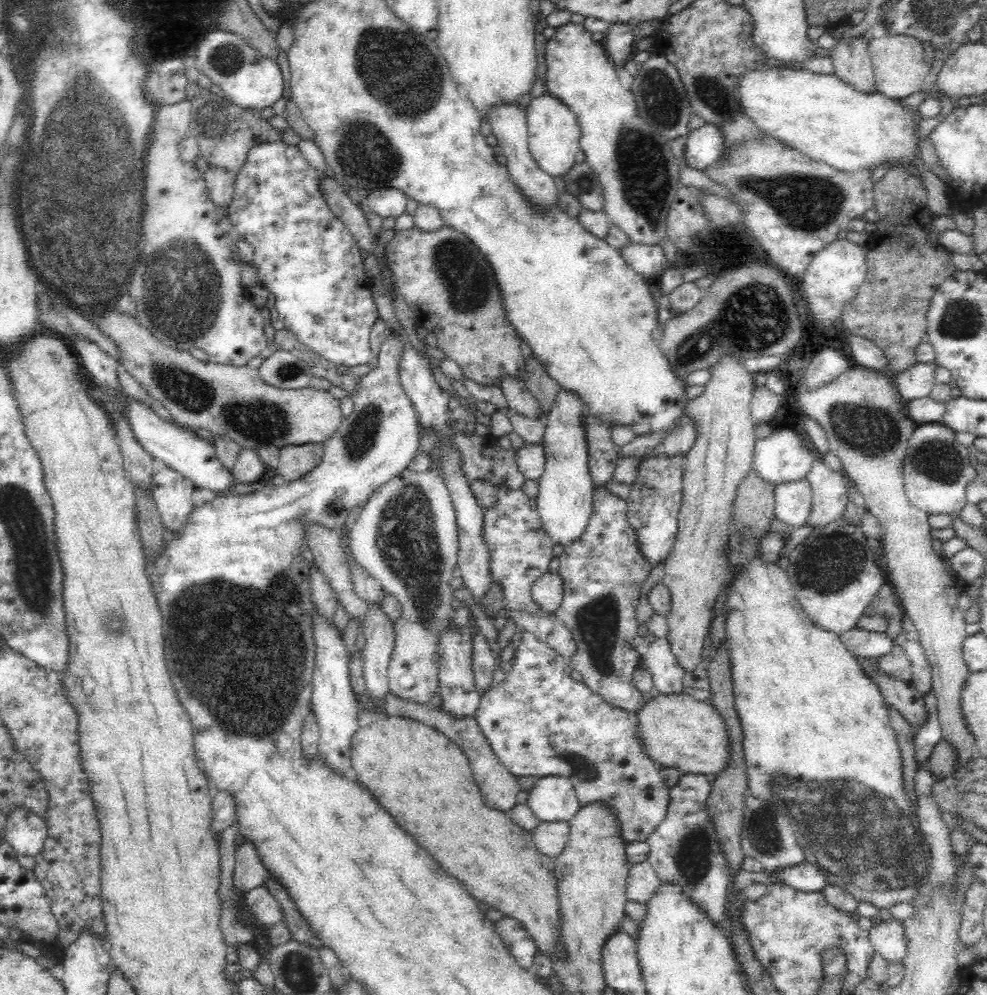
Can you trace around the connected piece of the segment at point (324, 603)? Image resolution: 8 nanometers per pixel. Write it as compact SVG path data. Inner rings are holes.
M316 567L311 568L311 600L315 614L322 617L328 625L333 624L339 602L336 593L328 584L328 579Z

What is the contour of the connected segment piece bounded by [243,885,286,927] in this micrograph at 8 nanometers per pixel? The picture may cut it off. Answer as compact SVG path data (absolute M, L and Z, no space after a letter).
M264 885L245 892L243 897L246 898L246 905L252 909L256 919L266 927L286 922L280 904Z

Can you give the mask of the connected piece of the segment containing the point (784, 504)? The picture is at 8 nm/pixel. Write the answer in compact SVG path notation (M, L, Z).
M806 479L795 483L777 484L775 497L775 519L790 527L806 525L812 512L812 489Z

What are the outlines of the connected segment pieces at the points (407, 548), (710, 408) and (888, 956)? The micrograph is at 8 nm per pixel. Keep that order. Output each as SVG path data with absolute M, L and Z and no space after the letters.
M405 469L380 487L362 510L348 536L352 558L384 587L386 594L394 595L403 608L402 616L394 623L395 642L387 670L389 692L408 703L432 705L433 696L439 694L440 642L455 613L451 607L450 580L457 574L459 538L449 490L436 469L426 472Z
M726 352L722 354L720 359L711 366L711 378L708 383L704 386L704 392L700 394L697 398L693 400L687 400L687 407L684 408L683 415L686 415L689 418L690 423L693 424L693 428L697 431L695 434L694 445L692 449L686 452L684 458L685 463L683 464L683 493L684 498L682 498L682 506L679 510L679 529L676 535L676 540L670 554L666 557L665 560L665 575L663 577L663 583L669 588L672 606L667 614L668 622L668 643L673 650L673 653L676 655L680 666L688 672L692 672L696 668L696 664L702 661L702 649L704 645L704 640L706 632L708 632L708 624L710 624L710 616L712 616L712 606L716 602L716 597L720 594L721 588L724 586L727 577L729 576L729 559L728 552L729 549L729 538L730 538L730 524L732 524L731 515L734 510L734 500L736 500L736 494L740 483L743 482L744 478L748 476L748 473L751 471L751 465L753 464L754 449L757 439L755 438L755 422L752 420L751 411L749 410L749 405L752 401L752 396L756 388L754 375L746 369L744 362L740 361L737 356Z
M892 917L890 922L880 922L869 930L869 941L876 953L888 964L902 963L907 953L907 938L901 920Z

